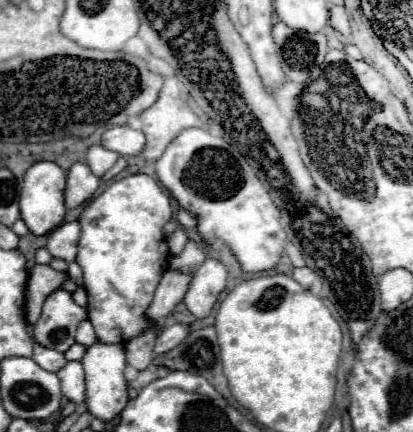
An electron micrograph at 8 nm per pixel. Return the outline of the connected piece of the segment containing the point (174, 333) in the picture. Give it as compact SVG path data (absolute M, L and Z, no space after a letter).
M169 323L161 333L159 339L155 343L155 355L163 355L167 351L171 351L173 347L177 347L185 337L187 337L187 327L181 323Z

